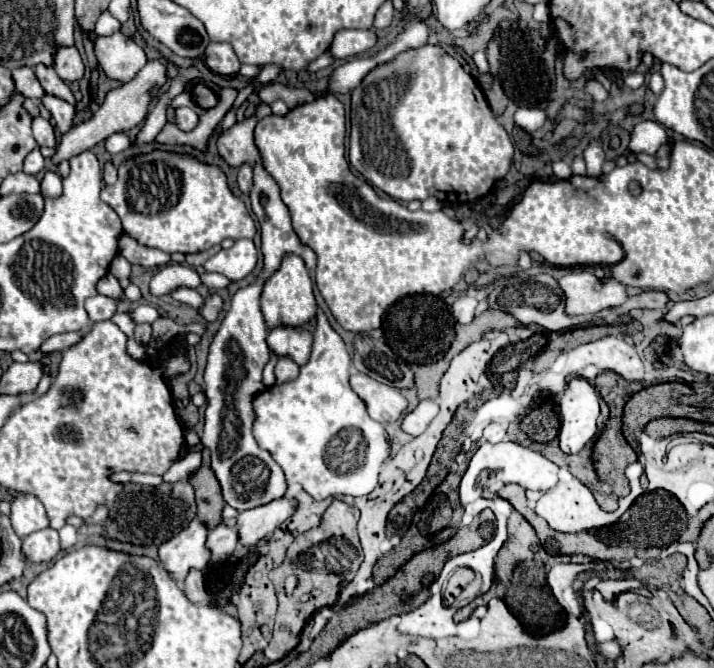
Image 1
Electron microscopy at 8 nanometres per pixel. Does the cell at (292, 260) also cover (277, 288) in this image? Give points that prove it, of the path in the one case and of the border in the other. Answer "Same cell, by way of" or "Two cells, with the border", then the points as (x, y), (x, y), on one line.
Same cell, by way of (292, 283)

